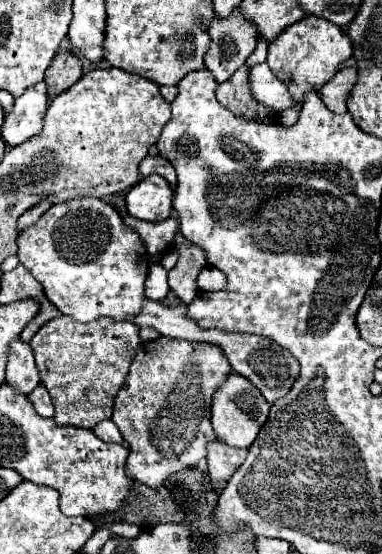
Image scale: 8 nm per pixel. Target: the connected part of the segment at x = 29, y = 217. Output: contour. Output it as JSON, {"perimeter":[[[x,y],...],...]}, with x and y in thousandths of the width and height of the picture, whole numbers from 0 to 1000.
{"perimeter":[[[115,359],[115,363],[94,366],[94,374],[73,377],[73,381],[47,395],[47,413],[58,417],[58,413],[68,413],[68,410],[89,406],[89,403],[99,399],[99,392],[105,392],[110,384],[120,384],[120,377],[126,377],[126,374],[136,374],[136,363],[126,363],[126,359]]]}

